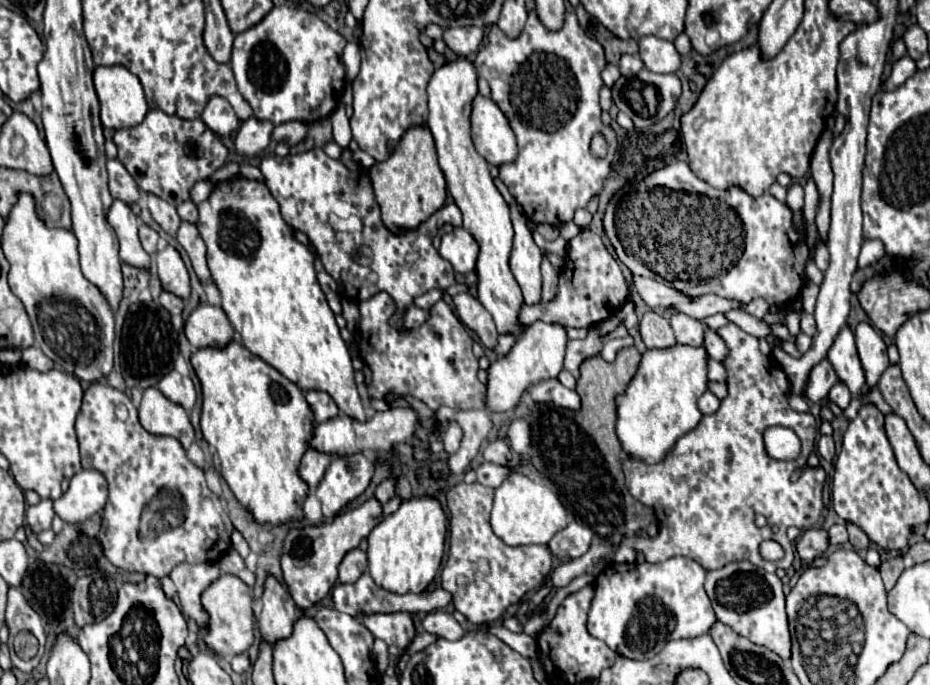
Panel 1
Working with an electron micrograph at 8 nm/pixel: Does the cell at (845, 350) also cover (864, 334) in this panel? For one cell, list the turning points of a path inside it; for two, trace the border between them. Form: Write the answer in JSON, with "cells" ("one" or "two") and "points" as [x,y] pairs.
{"cells":"two","points":[[854,331],[857,351],[866,377],[866,383],[863,387],[862,394]]}

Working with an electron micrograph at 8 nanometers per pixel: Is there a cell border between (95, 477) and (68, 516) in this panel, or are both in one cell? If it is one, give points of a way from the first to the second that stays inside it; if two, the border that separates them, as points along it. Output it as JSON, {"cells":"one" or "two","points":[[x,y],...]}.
{"cells":"one","points":[[85,499]]}

